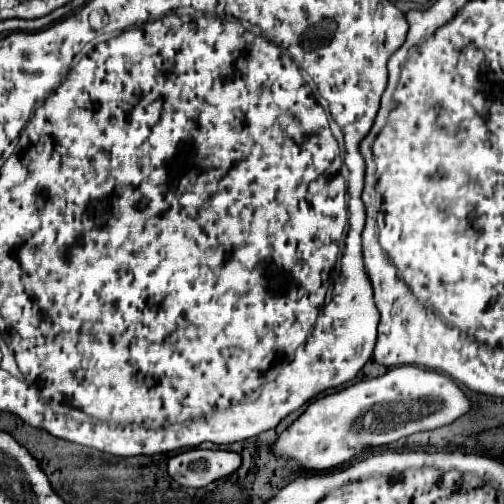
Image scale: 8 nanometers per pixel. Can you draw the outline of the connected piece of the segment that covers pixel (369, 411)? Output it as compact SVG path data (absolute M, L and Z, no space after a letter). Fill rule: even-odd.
M398 366L384 376L360 380L336 394L316 400L280 434L272 450L276 456L298 460L308 470L330 470L352 460L368 446L392 444L422 430L448 426L468 414L470 408L470 398L452 378L418 366Z

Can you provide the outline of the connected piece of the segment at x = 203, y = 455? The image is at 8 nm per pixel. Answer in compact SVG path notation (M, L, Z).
M192 448L170 458L168 474L180 484L202 488L210 482L232 476L242 464L242 456L232 450Z

